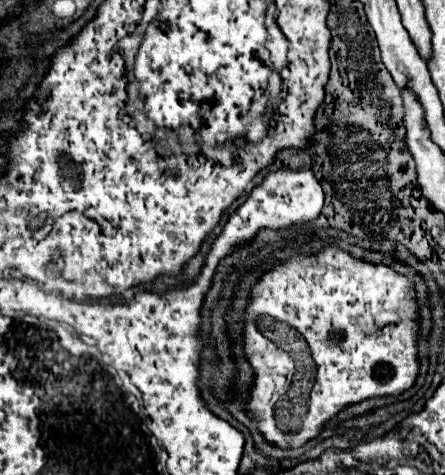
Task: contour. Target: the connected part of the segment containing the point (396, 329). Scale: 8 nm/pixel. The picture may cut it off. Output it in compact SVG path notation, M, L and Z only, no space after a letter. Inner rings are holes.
M326 248L316 256L294 256L262 276L252 290L252 304L246 310L244 344L256 374L252 400L246 408L258 420L266 440L278 446L300 446L318 436L322 424L346 404L372 396L394 396L414 384L418 350L416 328L410 318L414 308L412 290L410 280L402 274L358 260L338 248ZM380 312L396 312L400 322L376 328L374 316Z

